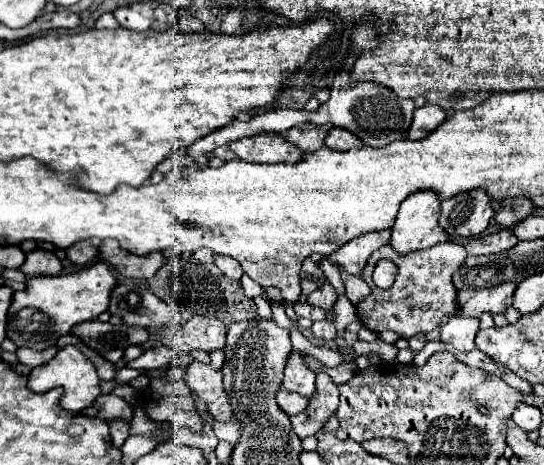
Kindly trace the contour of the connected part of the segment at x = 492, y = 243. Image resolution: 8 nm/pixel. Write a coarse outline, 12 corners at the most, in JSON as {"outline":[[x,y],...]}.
{"outline":[[510,228],[484,238],[456,238],[468,254],[496,254],[510,250],[518,238]]}

